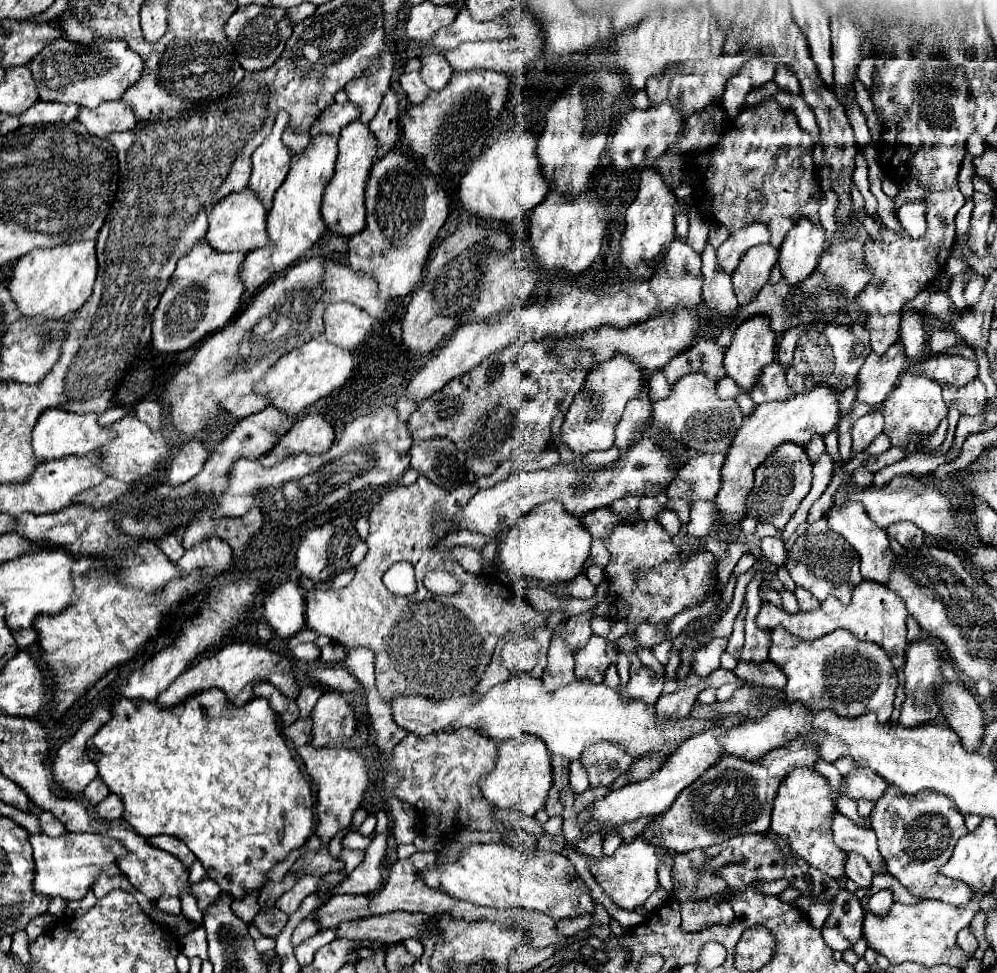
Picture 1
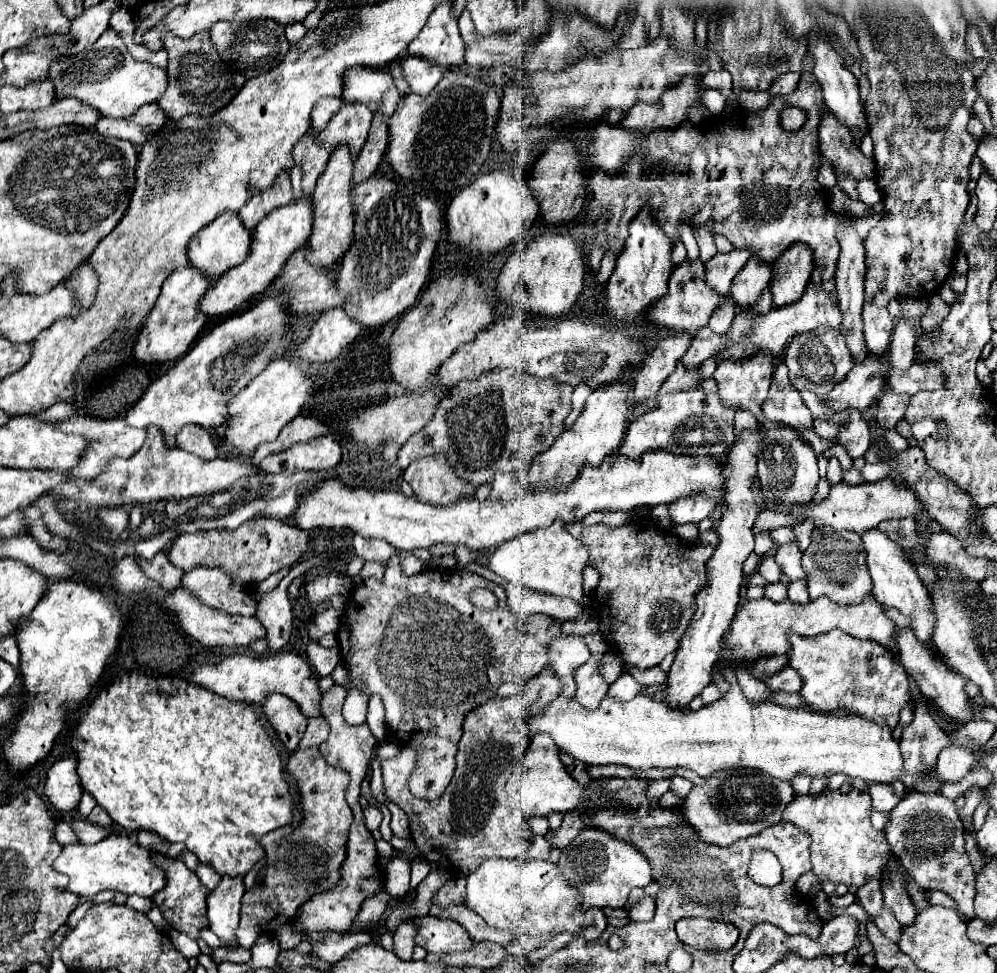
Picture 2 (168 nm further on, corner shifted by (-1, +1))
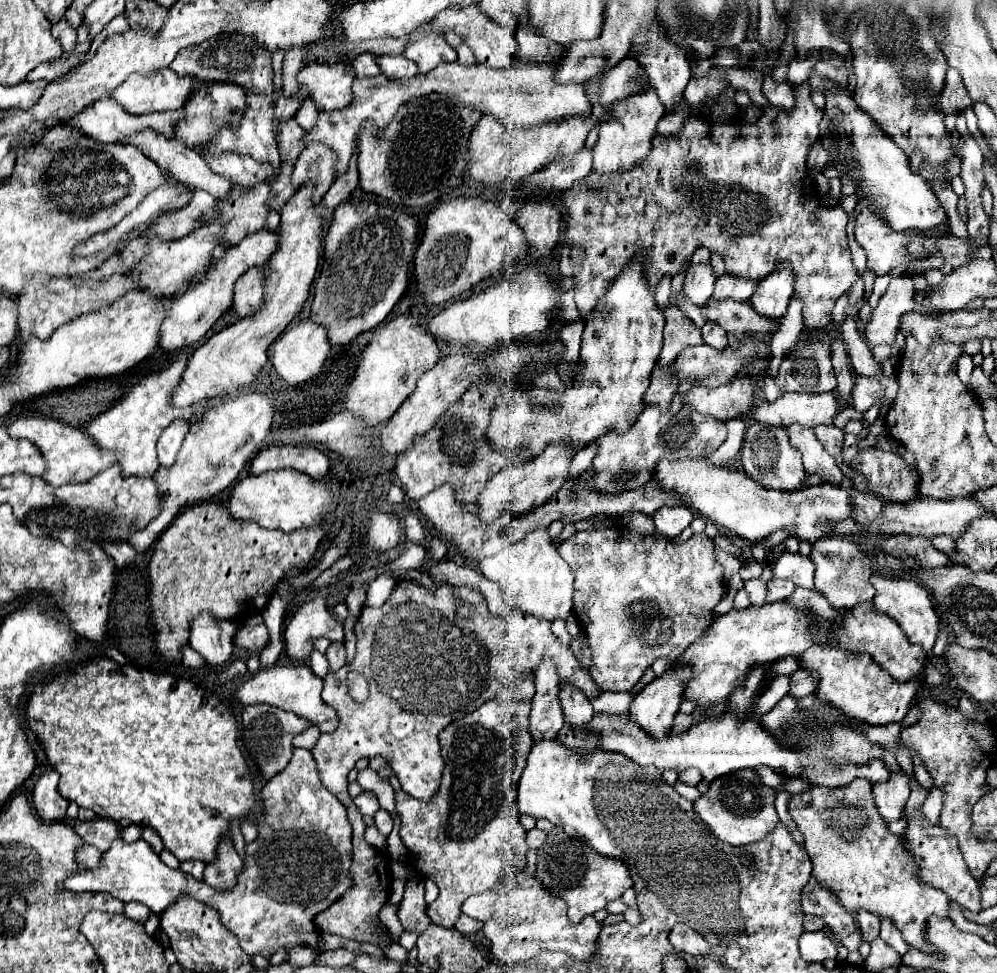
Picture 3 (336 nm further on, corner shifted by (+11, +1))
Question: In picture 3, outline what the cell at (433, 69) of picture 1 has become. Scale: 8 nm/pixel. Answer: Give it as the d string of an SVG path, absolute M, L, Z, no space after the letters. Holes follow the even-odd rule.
M378 56L378 66L382 68L386 78L402 80L402 78L414 78L418 74L418 66L412 60L406 60L404 56Z

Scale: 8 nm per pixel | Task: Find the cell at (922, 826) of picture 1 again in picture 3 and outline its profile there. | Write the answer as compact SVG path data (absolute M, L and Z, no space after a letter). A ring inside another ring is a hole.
M922 810L908 814L904 812L902 816L908 826L904 830L904 834L900 836L902 846L906 850L906 854L910 856L910 860L914 860L914 864L918 866L918 874L914 874L918 880L942 890L948 894L948 898L952 902L958 902L960 906L964 906L970 912L980 912L980 892L978 892L978 880L972 878L972 874L968 872L968 866L958 850L956 844L956 836L952 832L948 832L944 826L936 826L932 824Z

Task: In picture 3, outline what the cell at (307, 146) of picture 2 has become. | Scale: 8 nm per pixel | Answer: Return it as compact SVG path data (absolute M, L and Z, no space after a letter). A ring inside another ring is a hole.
M284 162L282 164L282 172L278 174L278 180L274 180L274 184L270 184L272 188L272 200L268 202L268 208L272 210L280 210L296 192L294 184L292 184L292 164Z

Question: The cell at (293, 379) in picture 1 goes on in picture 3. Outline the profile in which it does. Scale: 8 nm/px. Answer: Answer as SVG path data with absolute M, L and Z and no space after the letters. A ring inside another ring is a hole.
M256 390L234 396L210 408L196 424L190 426L190 432L182 442L174 466L170 468L160 466L154 472L152 478L158 482L158 488L162 488L162 492L168 494L168 498L160 516L152 520L144 530L134 532L130 544L138 552L146 552L154 544L154 540L162 534L162 530L174 520L174 516L184 504L196 502L200 498L210 498L216 492L228 488L232 480L236 480L238 474L244 470L244 466L260 452L266 436L270 434L272 420L274 406L270 404L268 394Z

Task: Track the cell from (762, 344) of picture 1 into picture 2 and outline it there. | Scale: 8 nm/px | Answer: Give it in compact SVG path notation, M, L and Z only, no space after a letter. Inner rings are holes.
M758 352L756 356L748 360L740 360L740 362L732 362L732 360L720 362L714 372L714 380L718 384L718 396L722 404L726 404L726 408L732 408L732 410L750 410L752 414L758 416L760 406L768 396L774 366L776 366L774 358L766 352Z

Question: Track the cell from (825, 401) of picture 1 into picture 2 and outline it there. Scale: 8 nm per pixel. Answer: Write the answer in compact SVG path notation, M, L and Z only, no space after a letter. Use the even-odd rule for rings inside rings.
M762 428L754 432L744 432L732 446L728 460L724 464L726 508L722 510L722 518L716 528L716 532L720 534L720 544L716 546L714 556L706 564L708 584L696 596L696 614L686 634L682 636L682 644L676 650L676 658L666 680L666 704L670 704L670 708L674 710L688 706L688 702L712 682L712 670L722 650L722 638L730 630L730 622L734 618L740 600L738 592L742 584L742 564L748 558L748 554L754 550L752 524L758 516L758 510L754 504L754 496L750 492L750 484L756 478L756 458L762 444L762 436L764 436Z

